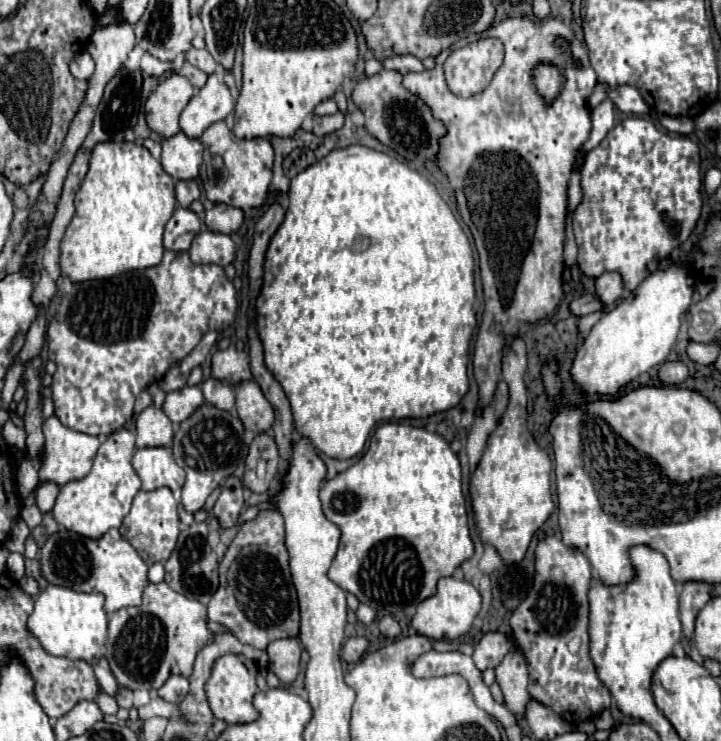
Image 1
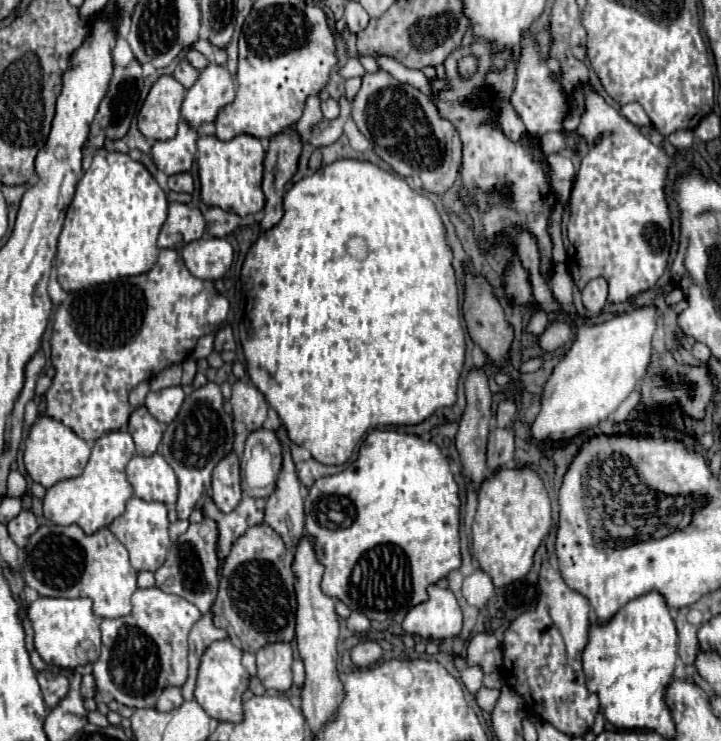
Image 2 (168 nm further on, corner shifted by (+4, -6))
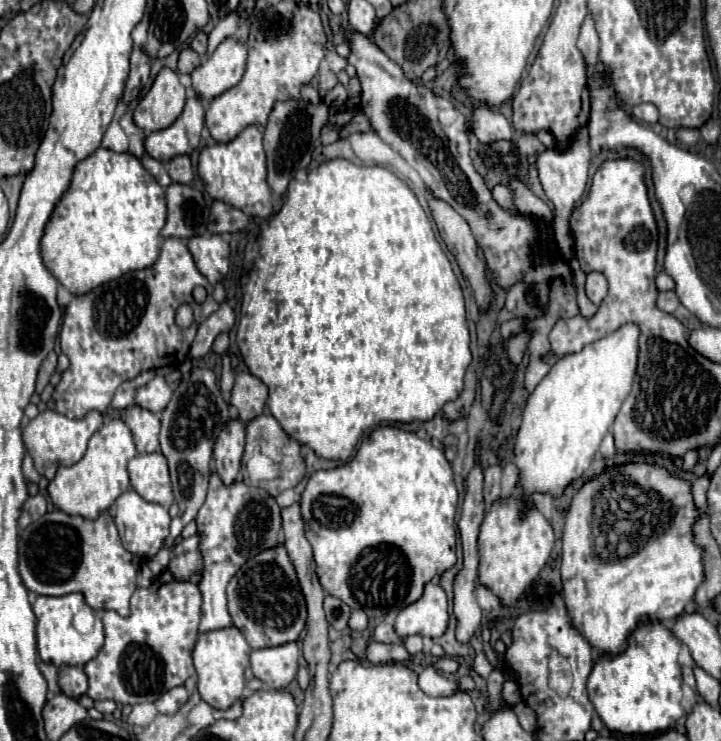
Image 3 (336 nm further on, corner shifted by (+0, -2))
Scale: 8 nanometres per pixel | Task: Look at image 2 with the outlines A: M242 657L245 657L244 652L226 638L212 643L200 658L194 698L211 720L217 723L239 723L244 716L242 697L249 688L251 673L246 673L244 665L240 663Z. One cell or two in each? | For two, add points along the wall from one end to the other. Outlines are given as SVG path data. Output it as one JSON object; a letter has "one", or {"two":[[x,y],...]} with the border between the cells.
{"A":"one"}

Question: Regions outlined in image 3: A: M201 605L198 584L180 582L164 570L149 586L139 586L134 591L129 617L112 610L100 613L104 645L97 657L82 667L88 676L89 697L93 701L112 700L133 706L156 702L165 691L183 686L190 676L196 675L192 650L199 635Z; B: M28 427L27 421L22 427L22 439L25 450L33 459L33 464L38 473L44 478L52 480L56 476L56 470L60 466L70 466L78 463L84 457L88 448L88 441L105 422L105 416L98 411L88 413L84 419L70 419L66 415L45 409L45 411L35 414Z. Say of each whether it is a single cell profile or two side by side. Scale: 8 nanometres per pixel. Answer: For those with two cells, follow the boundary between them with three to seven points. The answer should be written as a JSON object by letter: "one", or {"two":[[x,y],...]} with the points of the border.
{"A":"one","B":"one"}

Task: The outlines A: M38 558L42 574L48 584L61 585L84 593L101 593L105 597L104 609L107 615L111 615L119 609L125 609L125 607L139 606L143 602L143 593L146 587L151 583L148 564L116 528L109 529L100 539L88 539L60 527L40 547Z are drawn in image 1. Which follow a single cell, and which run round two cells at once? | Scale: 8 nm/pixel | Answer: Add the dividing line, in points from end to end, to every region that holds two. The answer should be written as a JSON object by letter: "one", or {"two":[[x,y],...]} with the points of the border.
{"A":"one"}

